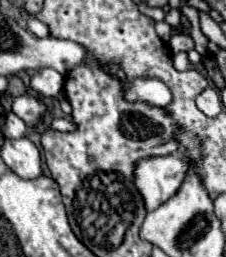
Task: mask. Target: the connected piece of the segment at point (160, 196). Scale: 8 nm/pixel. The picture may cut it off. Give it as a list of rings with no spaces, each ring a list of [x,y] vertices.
[[[180,155],[142,159],[136,165],[136,187],[142,191],[148,211],[158,209],[182,187],[188,163]]]

